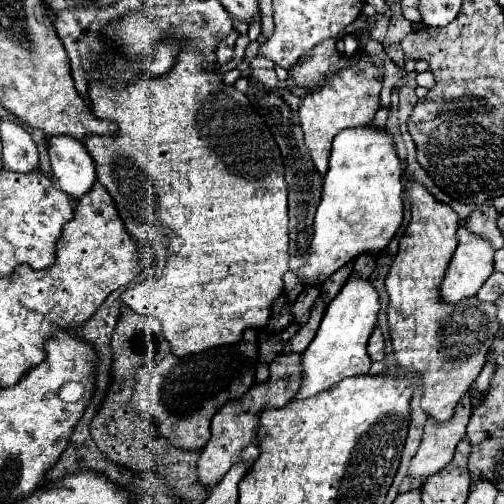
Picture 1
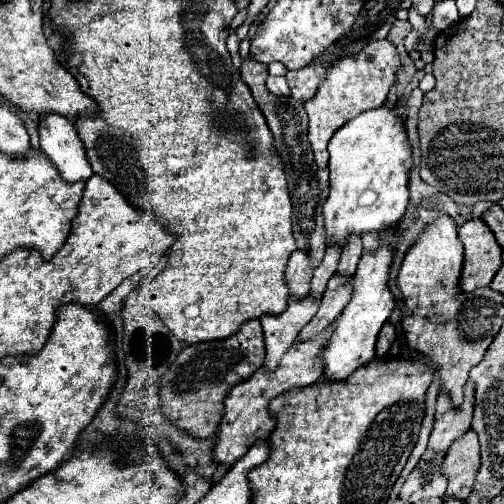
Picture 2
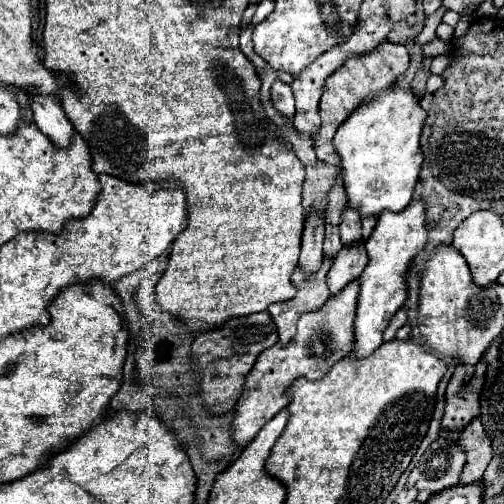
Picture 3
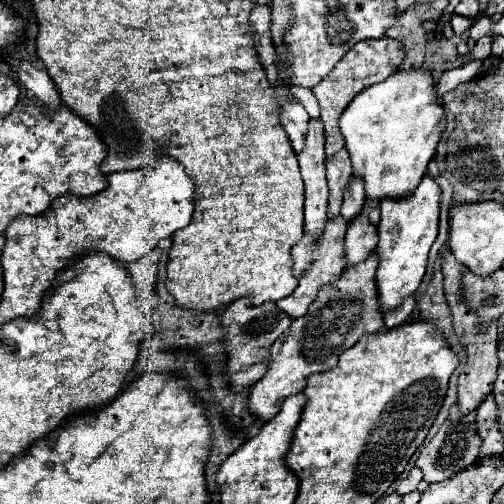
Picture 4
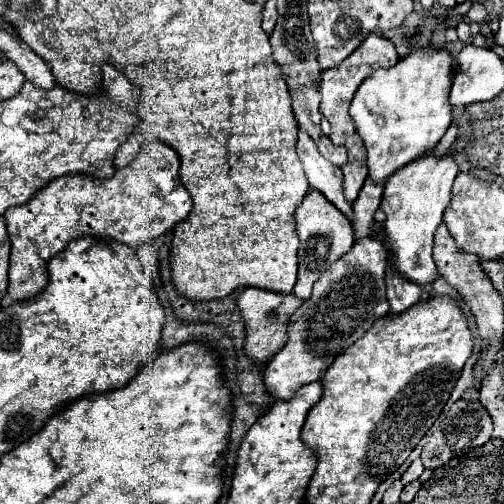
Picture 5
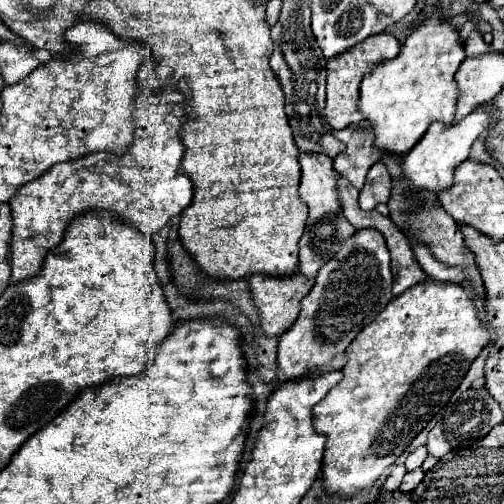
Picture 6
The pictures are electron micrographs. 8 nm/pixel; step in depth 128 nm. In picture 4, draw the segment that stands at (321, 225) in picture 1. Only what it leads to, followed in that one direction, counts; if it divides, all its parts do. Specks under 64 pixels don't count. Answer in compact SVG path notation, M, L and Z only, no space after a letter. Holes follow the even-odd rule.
M414 70L414 72L396 72L388 80L374 84L356 96L340 118L340 132L346 142L346 150L352 160L352 170L356 178L362 178L366 184L366 198L368 200L398 200L410 196L422 176L426 174L426 166L436 152L436 144L440 140L442 130L446 128L444 108L436 100L434 82L430 72Z

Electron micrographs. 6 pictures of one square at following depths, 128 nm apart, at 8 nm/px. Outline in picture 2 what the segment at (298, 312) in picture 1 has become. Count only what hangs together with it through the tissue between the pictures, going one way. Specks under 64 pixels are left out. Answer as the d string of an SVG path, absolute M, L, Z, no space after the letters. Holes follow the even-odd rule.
M328 248L328 250L326 250L326 256L324 256L324 260L322 260L322 264L314 270L314 276L312 276L312 282L310 282L310 296L312 296L312 298L320 298L320 296L324 294L328 280L330 280L332 274L336 272L338 260L340 260L338 248Z

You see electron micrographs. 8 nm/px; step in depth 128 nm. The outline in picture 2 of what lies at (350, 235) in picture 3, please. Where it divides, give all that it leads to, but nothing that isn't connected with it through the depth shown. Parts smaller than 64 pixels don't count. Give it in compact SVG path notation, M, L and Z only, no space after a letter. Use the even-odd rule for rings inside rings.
M352 236L350 244L344 248L342 256L340 256L340 264L338 264L338 274L344 276L344 278L352 278L352 272L356 272L356 264L362 256L362 242L360 238Z

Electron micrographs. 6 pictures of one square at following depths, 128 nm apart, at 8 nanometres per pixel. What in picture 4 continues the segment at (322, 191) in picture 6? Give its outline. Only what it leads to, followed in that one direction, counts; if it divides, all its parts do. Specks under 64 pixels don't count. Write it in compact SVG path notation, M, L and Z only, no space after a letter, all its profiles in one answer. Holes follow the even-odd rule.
M338 216L326 224L326 230L318 240L302 236L302 240L292 248L292 260L294 260L292 274L298 278L298 288L294 290L294 294L276 302L276 306L282 312L286 312L292 320L304 316L308 306L316 300L318 288L334 284L344 272L344 234L346 234L346 222L342 220L342 216Z

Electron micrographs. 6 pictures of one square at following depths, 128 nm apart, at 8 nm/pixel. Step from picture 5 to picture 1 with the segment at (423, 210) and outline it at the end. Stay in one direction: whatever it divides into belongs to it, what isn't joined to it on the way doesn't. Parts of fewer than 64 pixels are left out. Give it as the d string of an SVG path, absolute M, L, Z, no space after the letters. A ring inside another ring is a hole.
M350 278L340 294L326 306L320 328L302 354L302 384L292 400L304 400L328 390L336 382L350 376L364 376L370 370L370 358L366 354L368 336L374 330L376 314L380 310L378 294L370 282Z

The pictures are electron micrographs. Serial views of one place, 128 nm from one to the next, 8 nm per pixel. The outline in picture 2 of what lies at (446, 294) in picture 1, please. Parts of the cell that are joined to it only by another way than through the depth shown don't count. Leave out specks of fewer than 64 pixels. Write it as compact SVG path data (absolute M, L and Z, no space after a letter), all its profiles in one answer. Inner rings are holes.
M482 218L468 220L458 228L458 238L464 244L464 266L460 274L460 290L474 292L488 286L502 266L502 248Z

